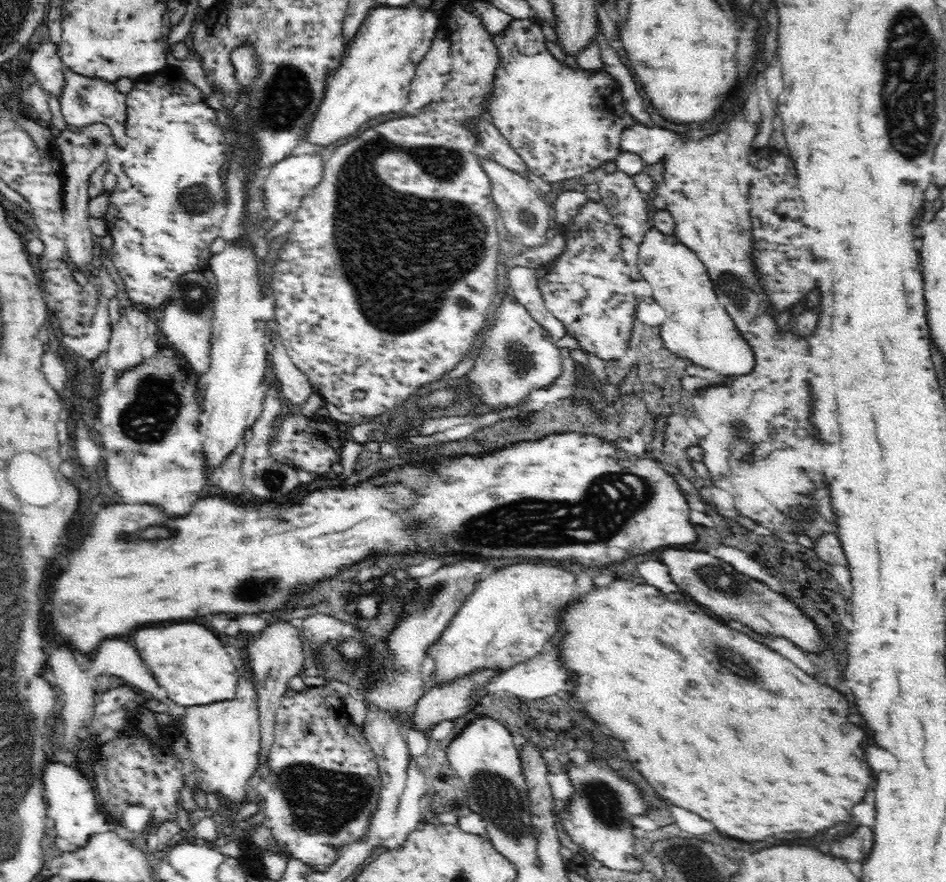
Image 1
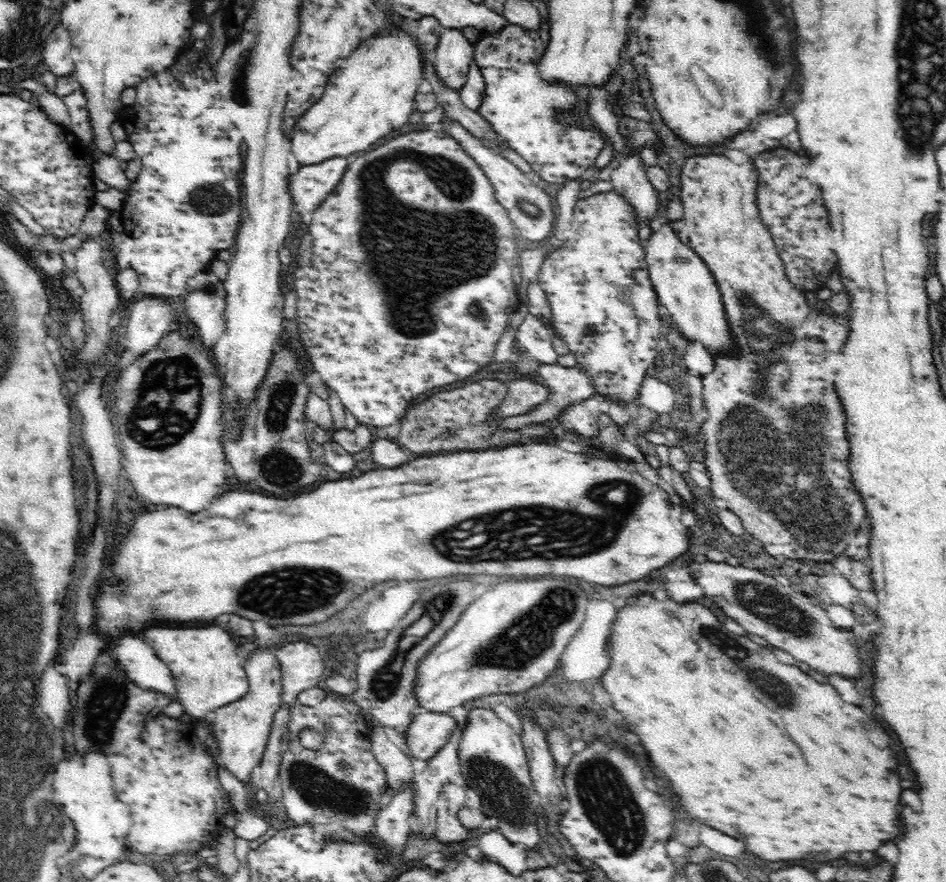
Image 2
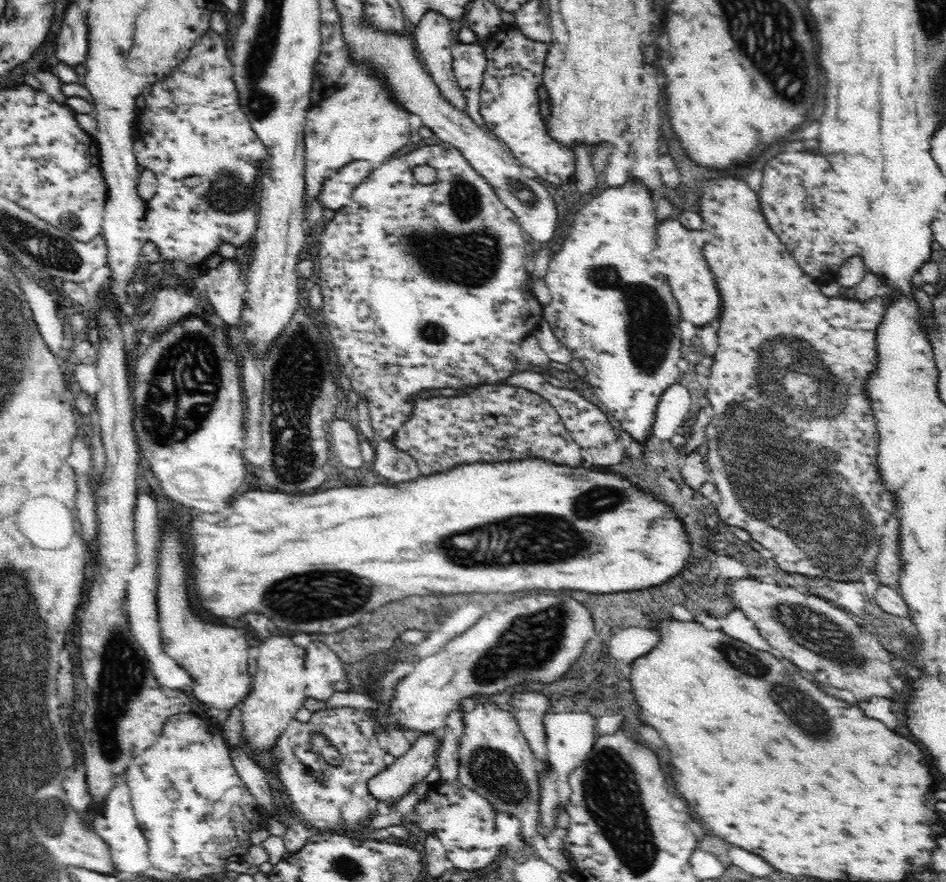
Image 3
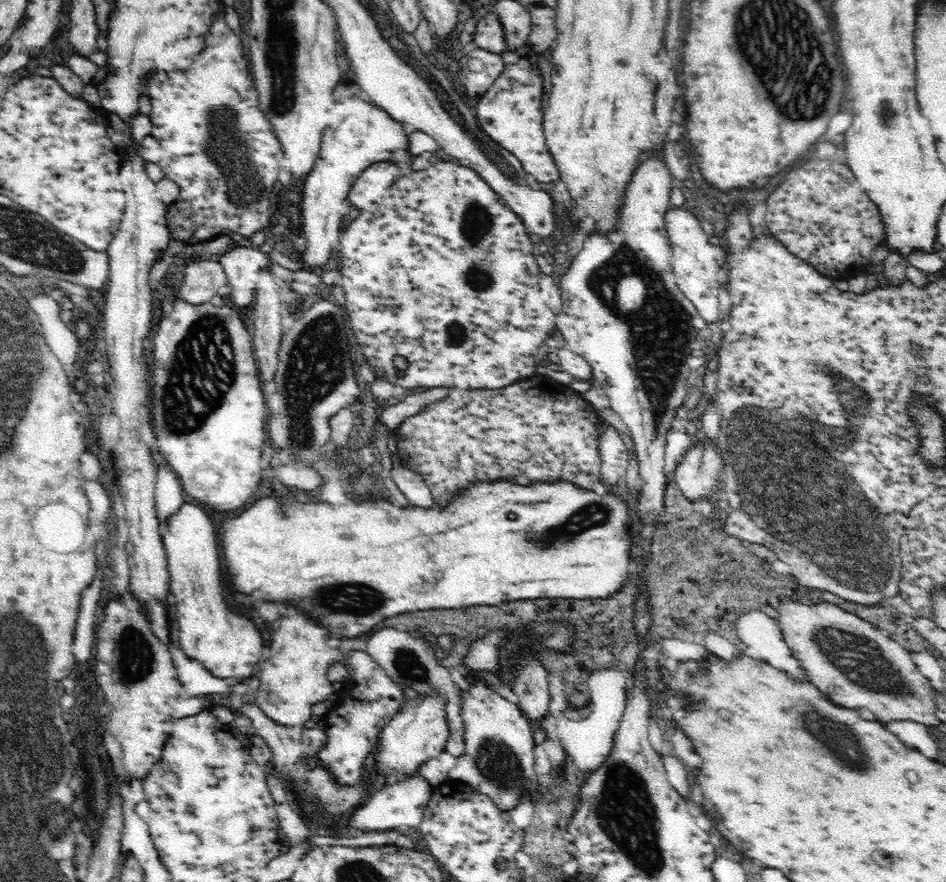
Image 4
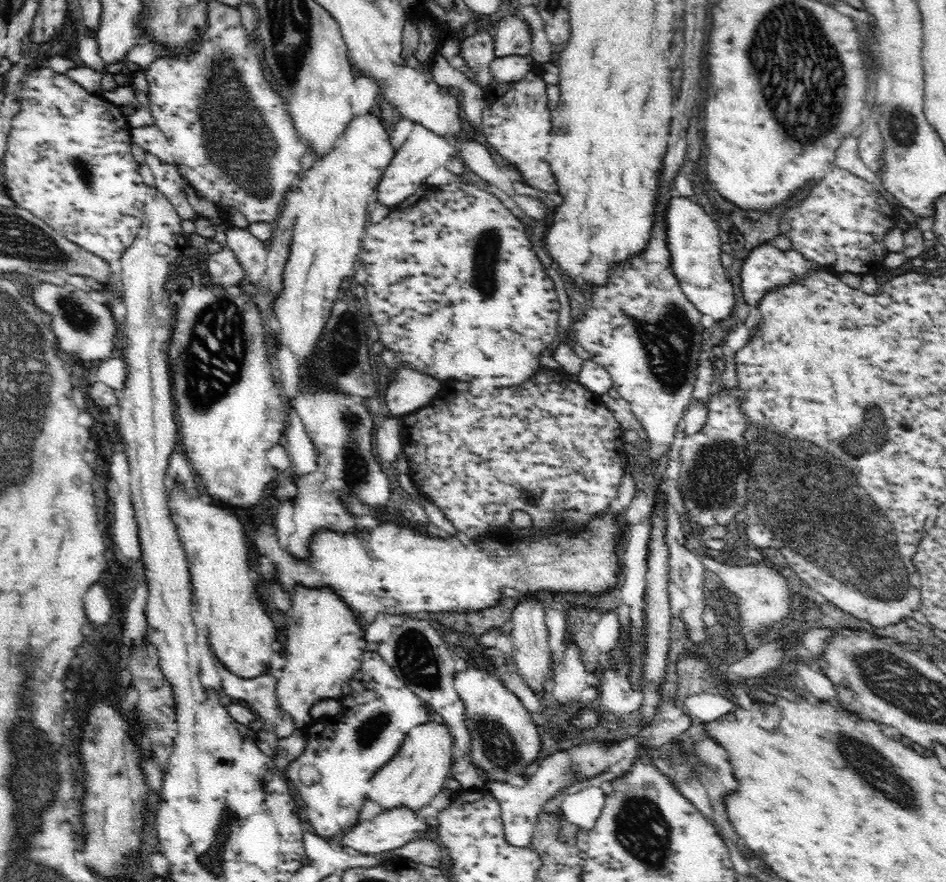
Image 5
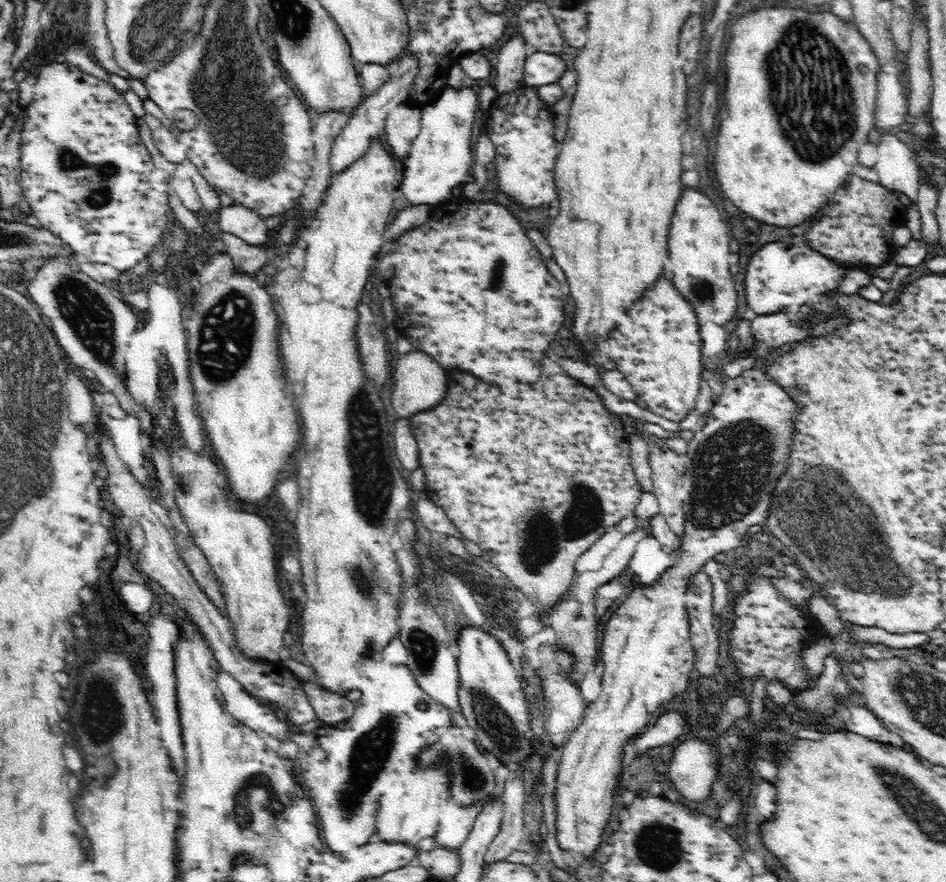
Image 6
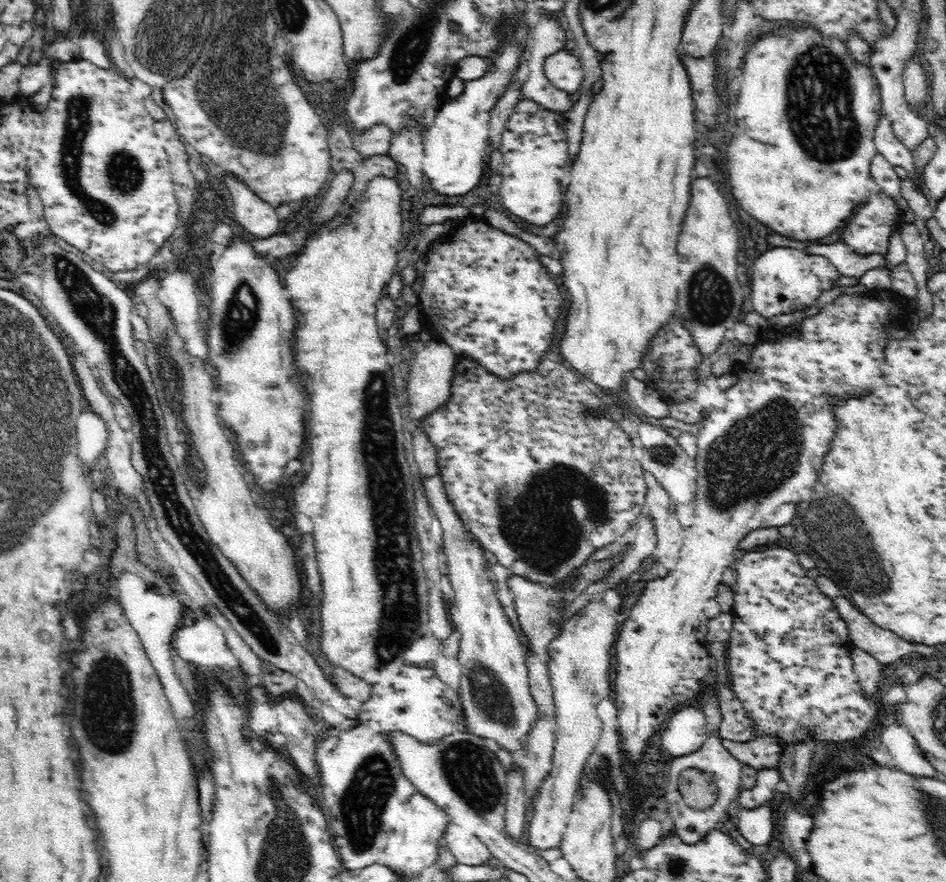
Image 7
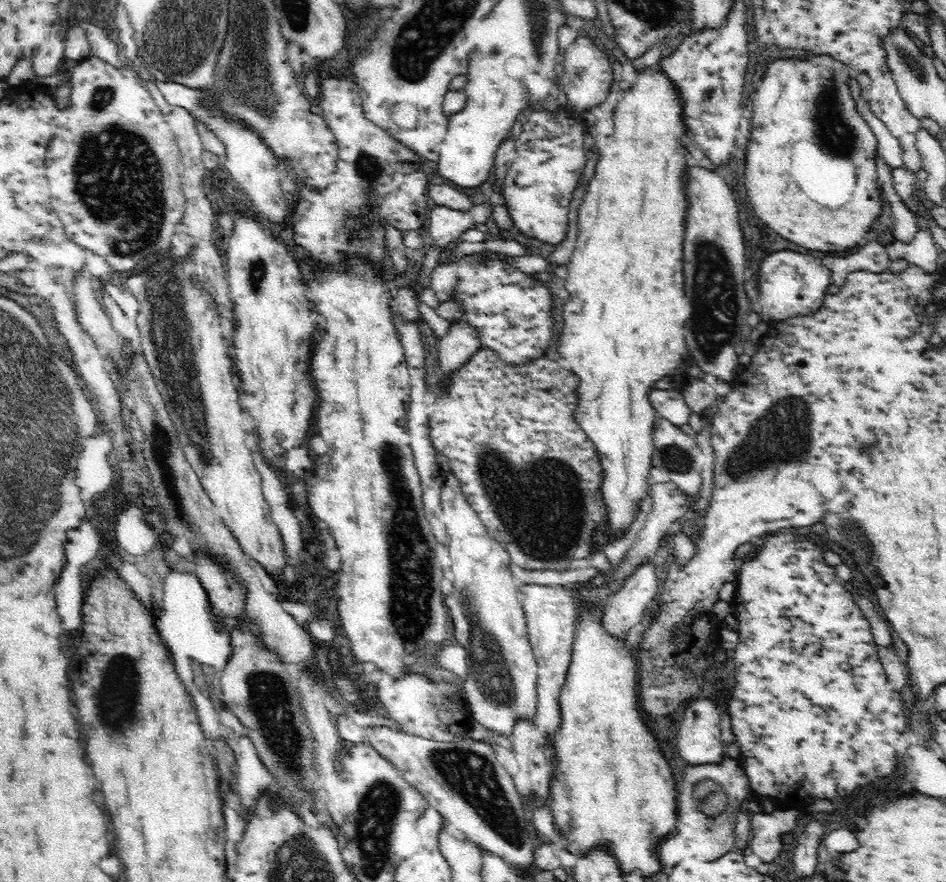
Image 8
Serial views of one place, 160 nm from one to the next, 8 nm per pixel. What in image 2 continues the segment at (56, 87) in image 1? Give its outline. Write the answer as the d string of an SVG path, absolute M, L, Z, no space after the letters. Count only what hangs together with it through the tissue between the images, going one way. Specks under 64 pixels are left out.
M58 23L52 34L48 36L43 46L44 62L48 64L50 73L56 77L71 75L74 73L72 60L72 35L68 28Z

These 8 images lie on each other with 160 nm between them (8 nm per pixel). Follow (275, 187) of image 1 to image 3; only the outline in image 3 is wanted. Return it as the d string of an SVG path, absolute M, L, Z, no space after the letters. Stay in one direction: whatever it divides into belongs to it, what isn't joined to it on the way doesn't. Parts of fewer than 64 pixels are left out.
M364 160L350 161L324 180L317 201L324 204L324 208L332 211L336 211L340 207L347 207L351 203L351 196L355 188L360 184L360 176L364 176L364 172L368 172L368 168L372 168L372 164L368 164Z

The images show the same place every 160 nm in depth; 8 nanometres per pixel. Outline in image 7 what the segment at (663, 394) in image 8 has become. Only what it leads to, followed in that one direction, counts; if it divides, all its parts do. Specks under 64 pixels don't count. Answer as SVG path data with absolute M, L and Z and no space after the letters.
M628 376L625 380L625 393L651 421L669 417L669 406L672 403L655 388L645 386L644 382L635 377Z

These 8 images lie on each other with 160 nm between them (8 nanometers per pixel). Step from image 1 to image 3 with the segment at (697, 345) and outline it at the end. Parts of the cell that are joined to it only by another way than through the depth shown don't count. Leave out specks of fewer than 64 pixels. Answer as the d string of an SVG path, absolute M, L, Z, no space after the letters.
M671 216L666 222L658 224L658 258L666 264L672 266L680 282L668 282L674 296L678 298L678 304L682 308L682 318L696 324L704 326L712 320L719 318L721 312L721 298L715 278L707 260L701 255L700 248L696 246L692 237L692 230L685 227L676 217Z

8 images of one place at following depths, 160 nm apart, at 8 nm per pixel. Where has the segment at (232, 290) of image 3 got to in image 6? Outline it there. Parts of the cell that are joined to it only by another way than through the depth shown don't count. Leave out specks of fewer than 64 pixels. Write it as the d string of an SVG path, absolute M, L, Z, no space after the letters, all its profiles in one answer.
M240 202L219 208L218 229L242 239L248 244L262 246L268 244L272 231L265 223L266 218L255 214Z

